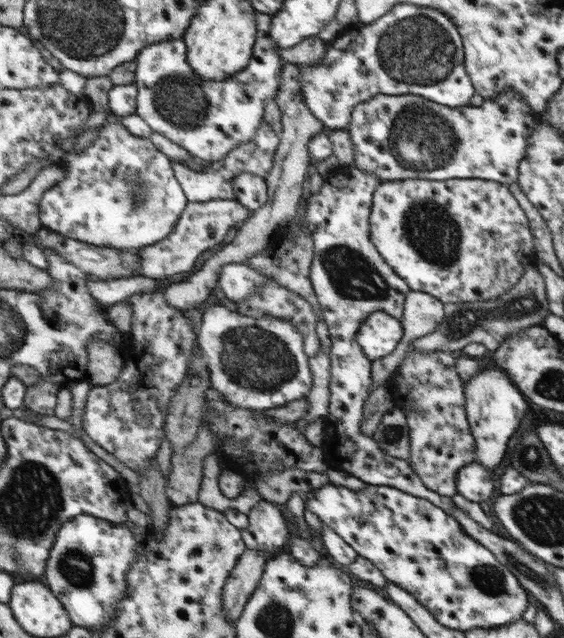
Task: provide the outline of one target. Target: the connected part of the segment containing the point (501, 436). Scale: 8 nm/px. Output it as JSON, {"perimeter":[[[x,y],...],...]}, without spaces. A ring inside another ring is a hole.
{"perimeter":[[[486,366],[481,368],[473,379],[466,381],[466,400],[470,400],[470,424],[474,424],[474,436],[478,436],[478,458],[476,462],[487,470],[493,471],[504,458],[506,442],[514,434],[524,416],[528,404],[521,390],[512,384],[512,378],[504,372]]]}

